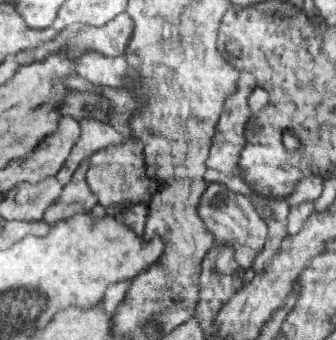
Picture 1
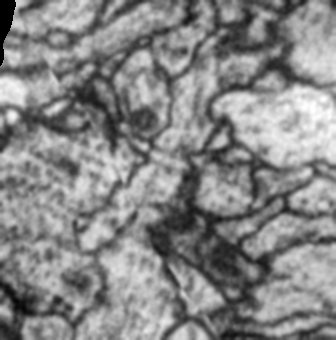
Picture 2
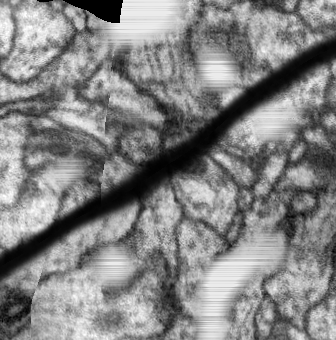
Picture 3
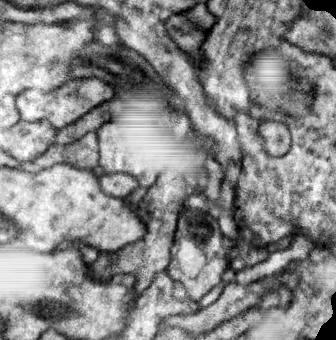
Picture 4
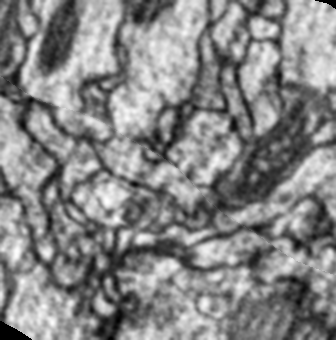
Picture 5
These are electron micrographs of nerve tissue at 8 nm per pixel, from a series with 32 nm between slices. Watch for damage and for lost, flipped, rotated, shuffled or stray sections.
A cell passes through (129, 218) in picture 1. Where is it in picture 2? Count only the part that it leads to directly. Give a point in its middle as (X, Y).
(221, 138)

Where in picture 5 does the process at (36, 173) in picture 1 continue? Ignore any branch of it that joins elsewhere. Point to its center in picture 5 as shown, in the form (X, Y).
(255, 75)

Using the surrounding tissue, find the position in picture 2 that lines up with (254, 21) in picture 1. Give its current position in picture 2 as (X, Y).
(54, 295)

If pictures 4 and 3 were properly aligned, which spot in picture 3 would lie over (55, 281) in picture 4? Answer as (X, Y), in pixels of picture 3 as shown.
(96, 292)

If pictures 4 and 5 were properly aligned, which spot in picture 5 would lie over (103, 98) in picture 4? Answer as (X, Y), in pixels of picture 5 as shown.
(257, 124)

